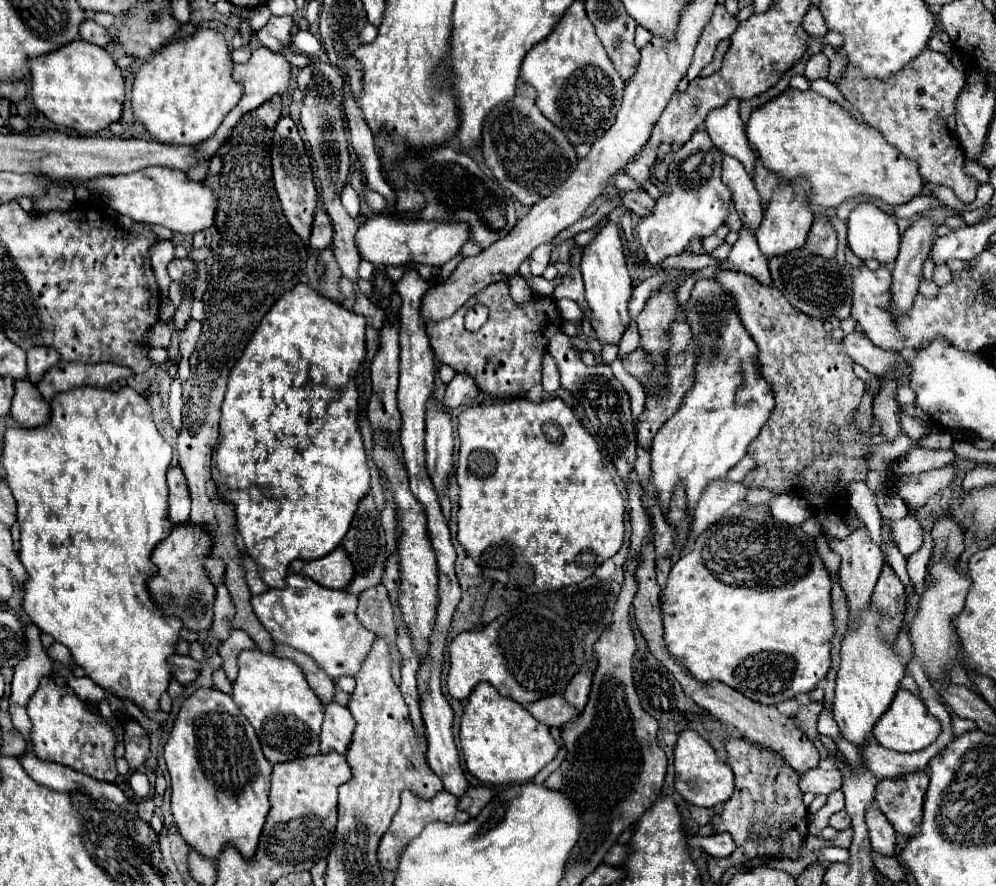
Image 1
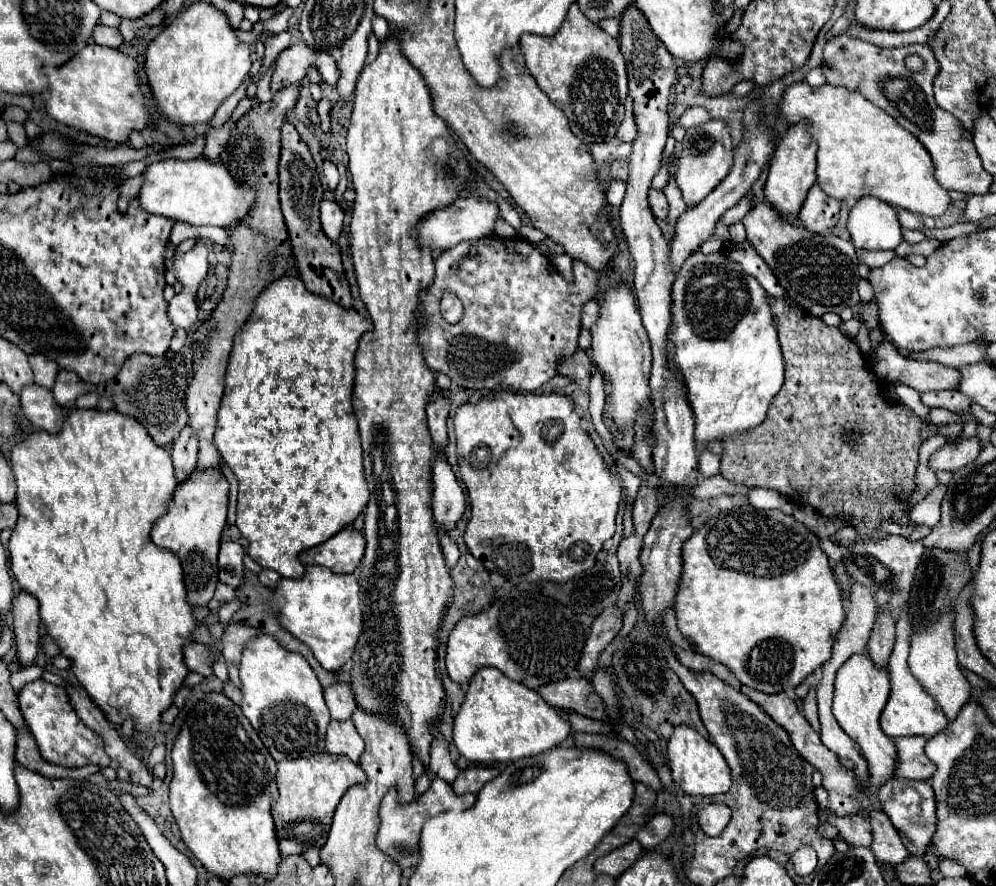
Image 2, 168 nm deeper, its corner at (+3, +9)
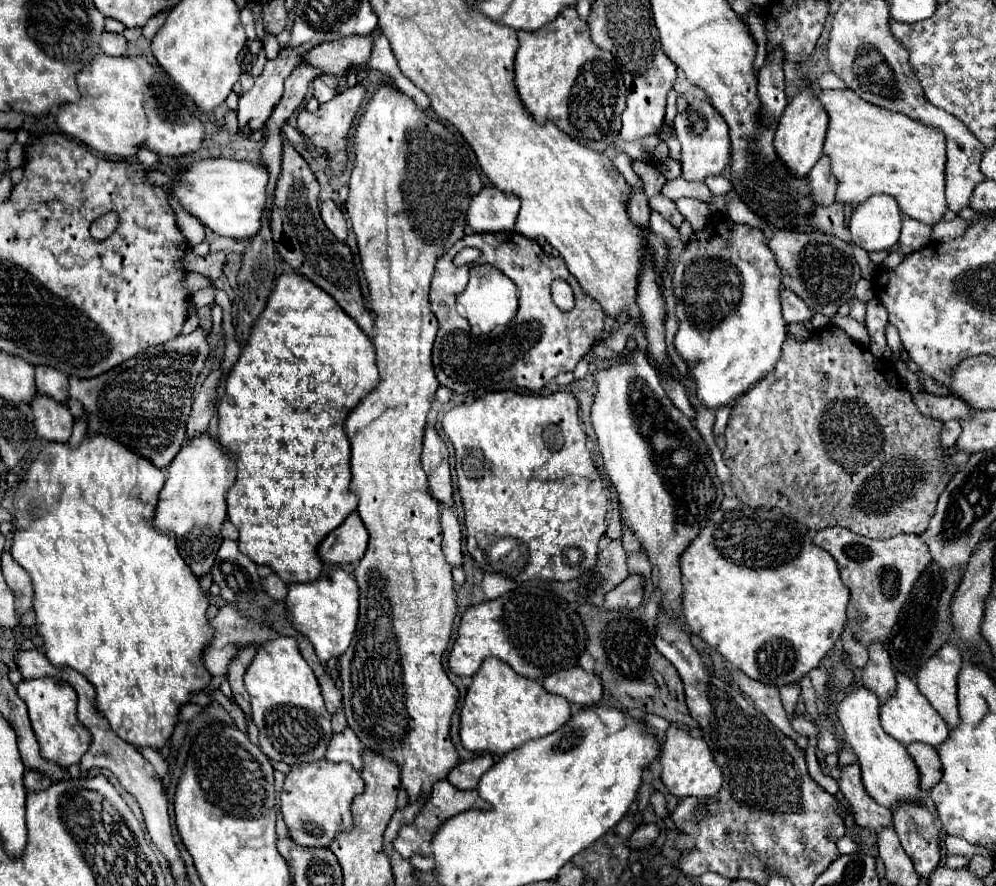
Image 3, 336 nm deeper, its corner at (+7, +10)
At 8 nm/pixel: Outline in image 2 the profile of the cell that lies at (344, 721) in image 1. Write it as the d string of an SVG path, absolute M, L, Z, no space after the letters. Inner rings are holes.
M330 721L328 731L326 731L326 751L336 753L336 755L346 755L354 763L364 751L364 741L358 735L356 727L352 721Z

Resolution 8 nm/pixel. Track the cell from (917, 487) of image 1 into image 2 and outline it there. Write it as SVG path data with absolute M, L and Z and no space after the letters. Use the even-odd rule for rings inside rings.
M976 437L956 439L954 443L946 443L944 447L940 447L928 459L928 469L934 471L934 473L938 473L938 471L954 473L956 469L972 463L978 457L978 453L980 453L980 443L978 443Z

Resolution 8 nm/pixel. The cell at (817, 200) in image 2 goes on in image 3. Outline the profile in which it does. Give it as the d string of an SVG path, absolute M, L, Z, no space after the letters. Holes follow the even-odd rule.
M822 154L822 158L814 164L814 168L808 174L808 184L812 188L812 196L816 198L818 204L822 204L822 206L834 204L836 178L832 176L832 172L828 168L828 156Z

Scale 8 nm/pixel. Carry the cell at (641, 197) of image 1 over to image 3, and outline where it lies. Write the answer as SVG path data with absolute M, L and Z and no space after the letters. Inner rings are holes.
M656 194L654 198L650 198L650 206L652 206L654 210L658 210L674 228L680 228L680 224L684 222L684 216L678 212L676 202L668 200L668 198L662 196L662 194Z

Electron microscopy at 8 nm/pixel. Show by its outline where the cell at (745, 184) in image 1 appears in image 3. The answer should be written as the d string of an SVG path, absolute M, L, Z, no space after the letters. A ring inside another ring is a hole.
M776 230L768 244L776 256L778 266L782 268L784 286L796 292L814 312L832 318L838 308L854 296L856 282L860 280L860 268L848 242L822 232L802 234L790 230Z

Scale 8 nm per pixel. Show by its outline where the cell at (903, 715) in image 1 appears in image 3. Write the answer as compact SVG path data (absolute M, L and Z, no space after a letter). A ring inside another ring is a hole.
M898 674L896 676L898 680L898 688L896 688L896 694L884 702L880 706L880 720L882 720L882 728L886 730L886 734L890 734L892 738L896 738L898 742L902 742L904 746L906 744L912 744L912 742L922 742L922 744L930 744L930 746L940 746L950 730L946 726L946 722L942 720L942 716L930 706L930 702L926 700L926 696L920 694L920 690L916 688L916 684L904 676L904 674Z

